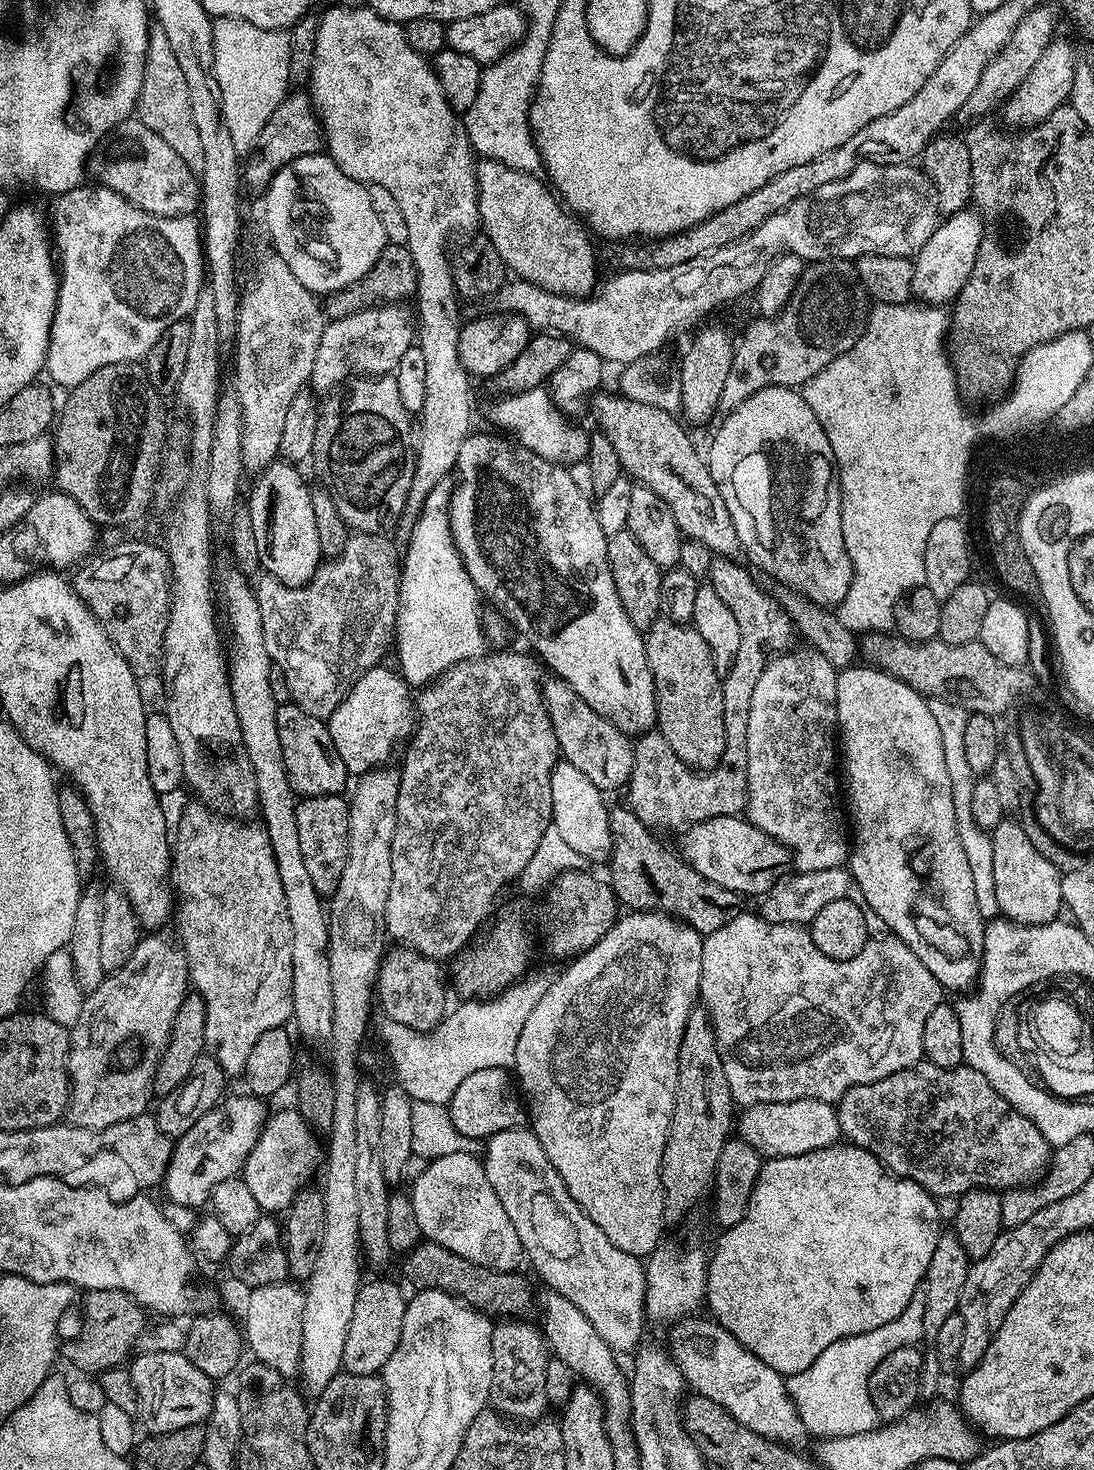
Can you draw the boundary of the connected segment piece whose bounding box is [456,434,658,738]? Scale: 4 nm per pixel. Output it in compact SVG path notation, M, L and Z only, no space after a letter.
M469 434L462 442L462 450L458 450L457 471L464 468L474 468L476 470L476 492L478 492L478 500L480 500L480 524L482 524L482 534L484 534L484 542L486 548L490 550L490 554L494 556L494 560L500 564L500 568L504 570L504 576L510 584L510 588L516 592L516 596L530 608L530 612L534 614L538 628L552 640L536 640L531 644L535 653L543 660L543 663L553 668L555 675L559 679L564 680L570 685L577 694L582 698L582 702L586 702L586 706L593 708L598 714L602 714L602 718L606 718L619 731L627 734L629 737L636 738L641 734L653 731L658 724L658 713L656 711L656 679L652 676L652 668L648 664L648 655L644 649L645 637L642 635L641 629L634 626L634 622L630 622L630 618L626 618L626 610L622 610L622 602L618 598L618 590L614 586L614 574L608 565L608 537L604 535L604 531L598 526L598 518L596 510L591 499L584 496L584 489L576 480L567 472L567 467L561 466L559 463L552 463L546 458L540 457L536 453L532 453L530 449L517 446L511 439L491 440L488 436L476 436Z

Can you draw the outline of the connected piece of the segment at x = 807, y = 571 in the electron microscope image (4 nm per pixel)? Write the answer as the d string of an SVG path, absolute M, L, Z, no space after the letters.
M764 387L725 416L728 417L717 430L712 449L706 452L706 463L726 502L726 510L730 510L737 541L768 552L785 589L795 590L824 609L835 609L852 585L852 563L842 538L840 478L826 430L814 418L814 410L810 410L803 395L790 388Z

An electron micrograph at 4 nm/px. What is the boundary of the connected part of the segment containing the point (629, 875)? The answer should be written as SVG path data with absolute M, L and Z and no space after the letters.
M613 807L608 814L612 827L612 891L621 905L638 912L662 912L694 929L707 934L726 926L741 915L742 897L739 892L726 890L710 878L702 878L687 859L675 856L656 841L657 833L648 828L632 813L631 808Z

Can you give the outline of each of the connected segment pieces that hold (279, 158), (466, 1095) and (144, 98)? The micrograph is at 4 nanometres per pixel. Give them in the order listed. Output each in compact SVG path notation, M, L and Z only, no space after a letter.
M304 90L291 91L274 110L274 114L268 119L264 127L264 137L258 147L247 157L242 168L242 180L245 185L252 188L267 189L269 182L282 170L291 160L297 160L303 156L313 155L316 147L321 147L322 129L316 114L311 95Z
M489 1064L480 1068L461 1080L456 1087L448 1104L449 1116L455 1128L464 1136L484 1140L492 1137L494 1133L517 1131L527 1125L528 1112L513 1077L509 1071L507 1073L500 1067L502 1066Z
M159 26L149 27L148 30L144 77L134 112L142 123L158 134L158 138L162 138L162 142L166 142L166 146L170 146L170 150L174 150L174 154L178 154L178 158L184 160L189 169L203 169L202 141L198 125L194 122L194 110L190 110L190 90L186 90L186 77L174 58L170 38L166 38L166 30Z

